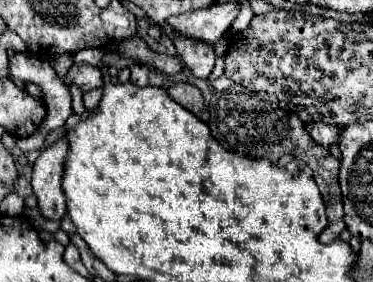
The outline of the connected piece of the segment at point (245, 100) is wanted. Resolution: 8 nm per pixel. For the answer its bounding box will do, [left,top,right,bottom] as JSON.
[208,84,346,244]

